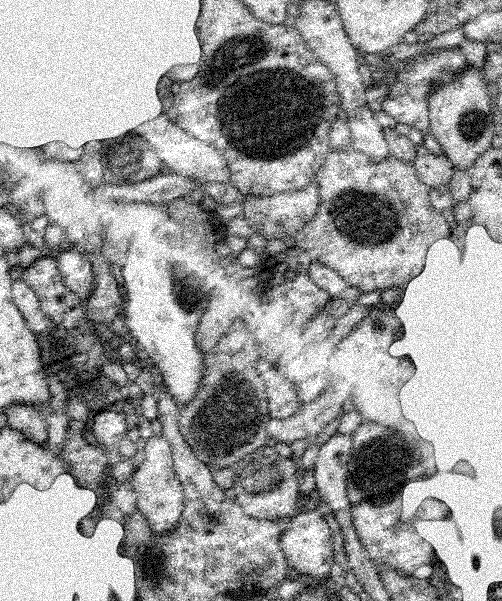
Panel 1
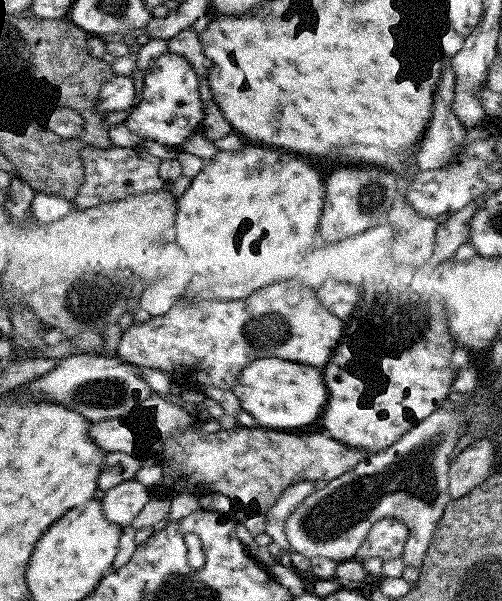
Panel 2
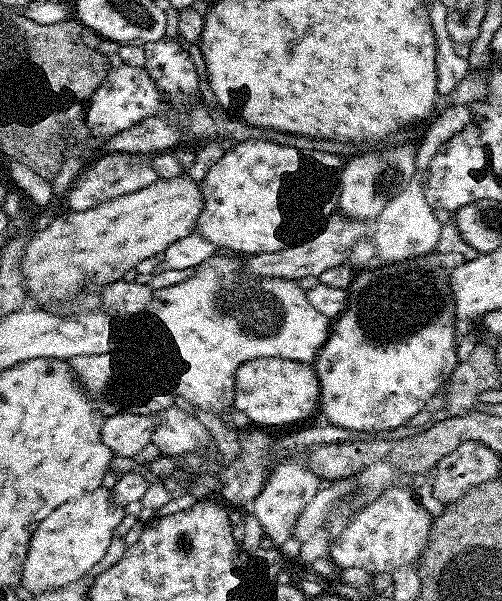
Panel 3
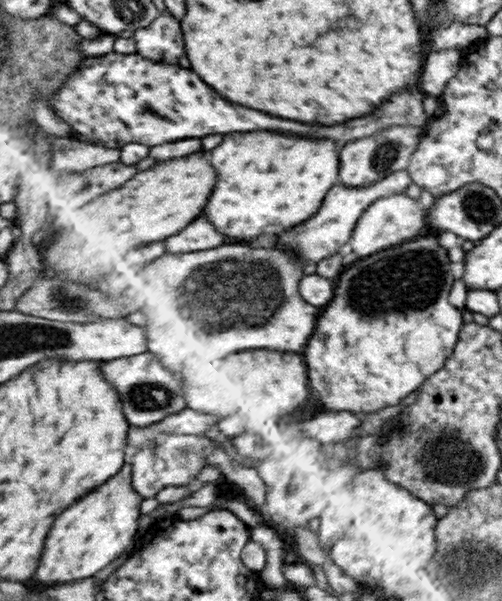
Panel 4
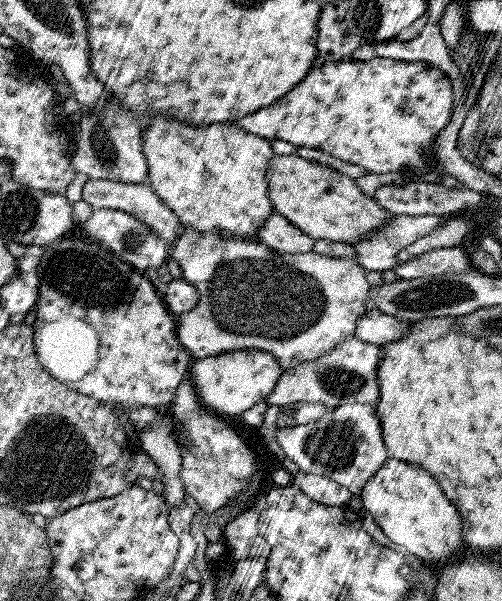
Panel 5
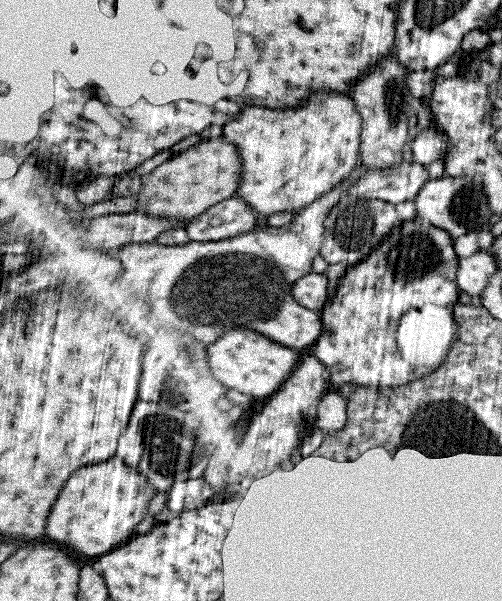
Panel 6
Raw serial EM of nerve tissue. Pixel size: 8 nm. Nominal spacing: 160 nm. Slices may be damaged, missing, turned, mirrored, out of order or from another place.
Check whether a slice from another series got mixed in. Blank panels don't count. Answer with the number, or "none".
1

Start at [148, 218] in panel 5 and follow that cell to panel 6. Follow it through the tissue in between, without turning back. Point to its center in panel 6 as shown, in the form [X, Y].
[403, 184]

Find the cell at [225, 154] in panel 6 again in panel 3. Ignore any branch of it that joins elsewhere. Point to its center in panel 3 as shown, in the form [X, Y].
[102, 246]

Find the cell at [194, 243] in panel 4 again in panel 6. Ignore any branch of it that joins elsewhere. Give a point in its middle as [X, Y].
[234, 218]

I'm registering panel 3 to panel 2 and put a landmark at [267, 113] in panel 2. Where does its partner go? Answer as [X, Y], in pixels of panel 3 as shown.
[275, 114]

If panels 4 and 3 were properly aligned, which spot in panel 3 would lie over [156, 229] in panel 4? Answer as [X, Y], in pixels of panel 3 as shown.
[165, 237]

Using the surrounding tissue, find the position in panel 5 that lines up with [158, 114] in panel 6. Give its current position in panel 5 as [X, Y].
[337, 121]

